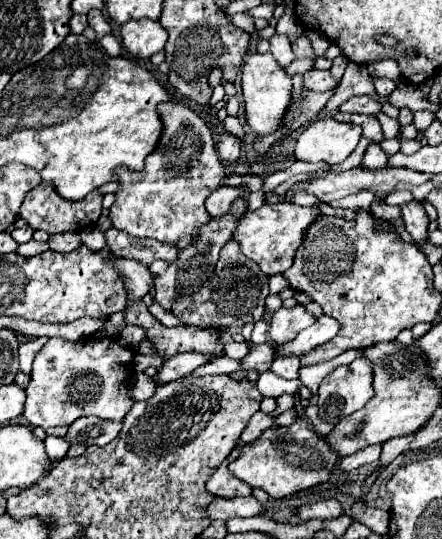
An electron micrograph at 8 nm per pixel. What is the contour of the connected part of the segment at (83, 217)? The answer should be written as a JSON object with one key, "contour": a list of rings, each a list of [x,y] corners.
{"contour":[[[40,184],[34,190],[30,190],[20,206],[20,218],[24,218],[34,230],[44,230],[48,234],[58,234],[66,230],[84,230],[88,226],[94,226],[98,216],[102,212],[102,194],[98,190],[90,192],[88,198],[82,198],[78,202],[68,202],[54,194],[52,186]]]}

